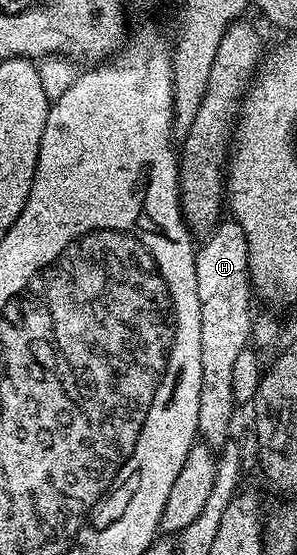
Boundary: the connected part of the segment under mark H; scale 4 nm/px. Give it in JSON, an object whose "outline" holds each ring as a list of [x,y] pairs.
{"outline":[[[222,220],[215,232],[200,243],[195,276],[201,305],[199,344],[203,364],[197,433],[210,447],[220,448],[229,439],[228,424],[238,405],[231,392],[231,372],[239,352],[250,345],[255,317],[255,310],[252,310],[255,294],[249,276],[249,245],[238,222]]]}

